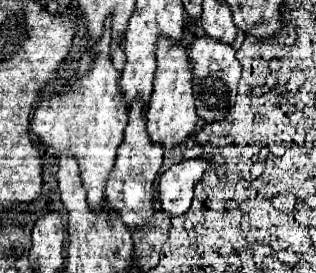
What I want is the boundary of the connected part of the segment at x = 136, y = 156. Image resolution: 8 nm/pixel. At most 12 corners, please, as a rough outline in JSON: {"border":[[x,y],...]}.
{"border":[[144,102],[130,120],[108,176],[106,202],[140,228],[154,214],[162,144],[146,132]]}

